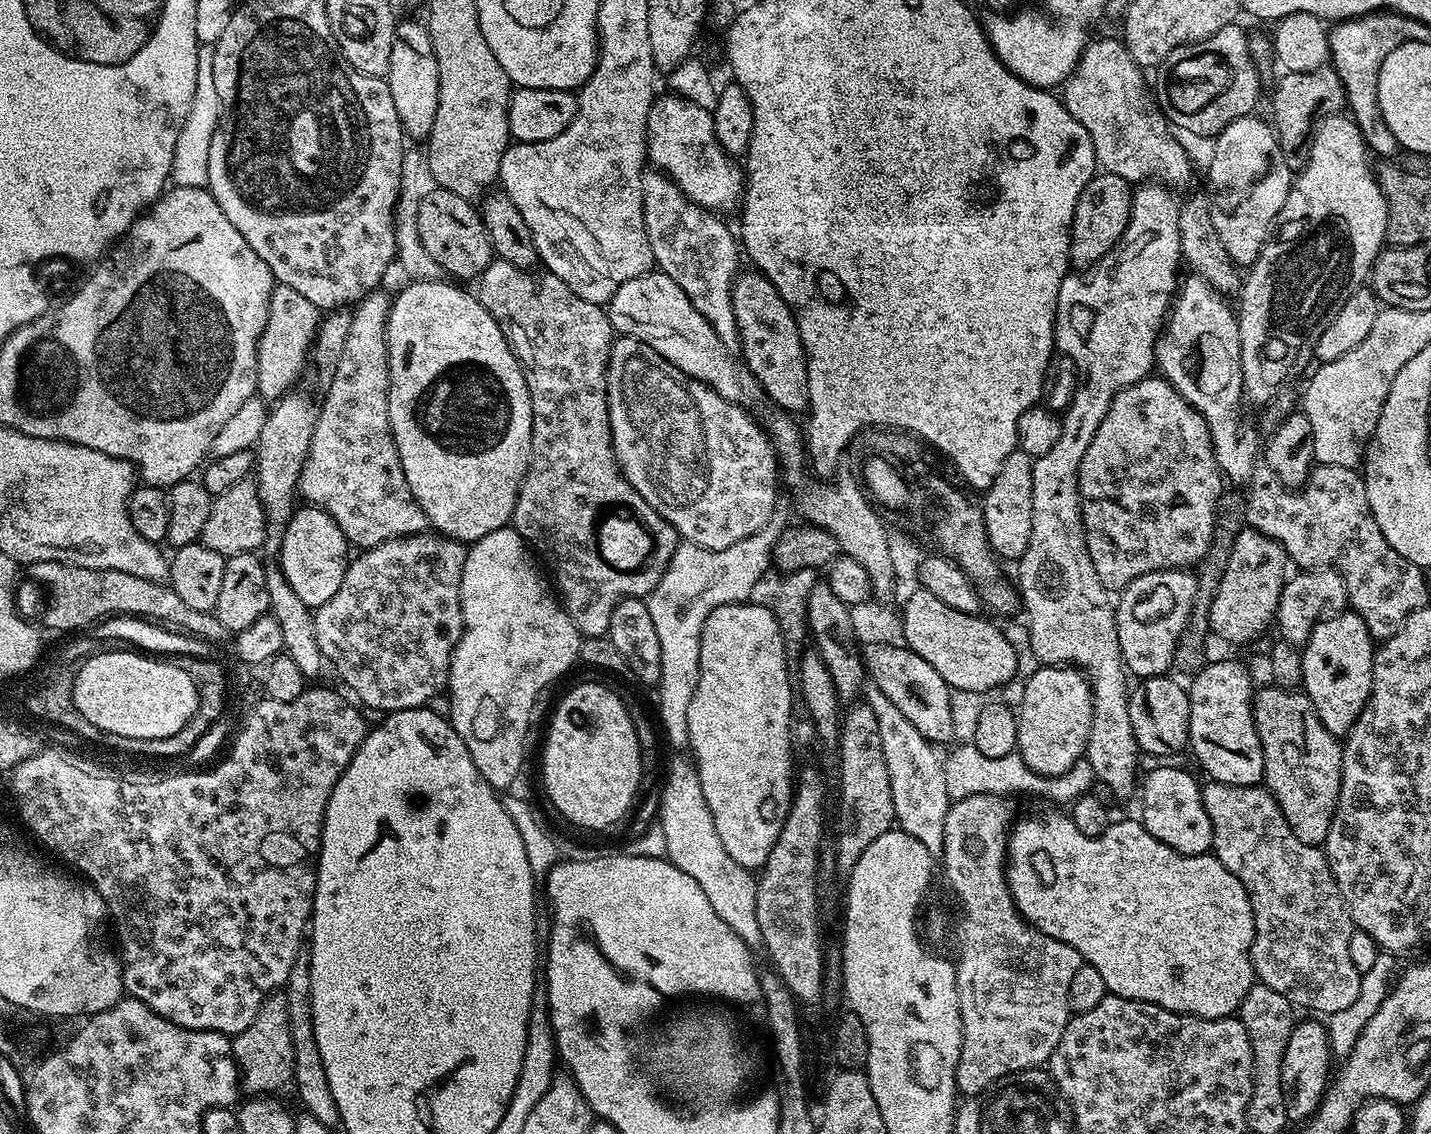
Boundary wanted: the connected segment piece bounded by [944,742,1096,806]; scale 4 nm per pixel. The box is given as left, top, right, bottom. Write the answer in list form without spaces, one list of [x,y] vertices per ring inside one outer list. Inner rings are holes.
[[[966,742],[956,747],[958,748],[954,749],[944,760],[946,790],[949,799],[953,801],[974,794],[1011,796],[1012,793],[1020,794],[1029,791],[1032,794],[1043,794],[1046,799],[1064,806],[1072,803],[1077,797],[1085,795],[1096,780],[1093,768],[1086,758],[1081,758],[1064,774],[1044,777],[1032,771],[1017,751],[1001,756],[1001,758],[989,758],[981,754],[972,742]]]

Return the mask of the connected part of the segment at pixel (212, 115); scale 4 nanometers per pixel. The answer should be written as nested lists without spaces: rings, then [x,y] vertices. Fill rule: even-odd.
[[[200,44],[198,50],[198,78],[194,78],[194,98],[190,102],[190,114],[178,130],[178,142],[174,146],[171,183],[177,188],[207,188],[210,178],[210,142],[222,118],[222,98],[214,87],[214,50],[215,44]]]

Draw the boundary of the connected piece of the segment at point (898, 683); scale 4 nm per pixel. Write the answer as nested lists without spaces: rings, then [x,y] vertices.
[[[882,644],[867,645],[862,655],[871,683],[876,684],[878,690],[882,690],[886,698],[890,698],[890,702],[898,706],[898,710],[902,710],[902,714],[906,714],[907,720],[927,740],[931,740],[937,746],[943,746],[947,740],[953,739],[955,730],[950,708],[953,689],[949,688],[942,674],[938,674],[938,670],[934,670],[934,666],[926,662],[926,658],[914,654],[907,646],[896,648],[893,645]]]

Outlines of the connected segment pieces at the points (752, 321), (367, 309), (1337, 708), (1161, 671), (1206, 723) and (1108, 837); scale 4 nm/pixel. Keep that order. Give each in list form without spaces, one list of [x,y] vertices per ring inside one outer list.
[[[765,276],[761,280],[744,280],[744,284],[735,281],[734,285],[740,292],[732,292],[734,308],[740,308],[740,316],[735,318],[736,328],[744,328],[739,334],[738,343],[742,346],[740,352],[742,360],[752,360],[748,367],[759,381],[765,392],[765,397],[774,401],[779,409],[792,414],[800,414],[800,404],[809,402],[809,372],[806,366],[804,347],[801,344],[800,331],[796,320],[788,320],[793,312],[786,306],[785,300],[776,300],[777,288]]]
[[[384,290],[369,292],[351,309],[350,334],[346,334],[346,346],[342,349],[342,359],[338,370],[334,370],[332,385],[323,393],[316,429],[312,435],[312,445],[300,472],[298,492],[309,505],[320,508],[342,530],[349,545],[357,549],[373,548],[387,540],[399,536],[414,536],[429,527],[422,506],[410,494],[402,462],[398,458],[396,443],[390,426],[390,366],[388,365],[388,315],[392,309],[393,297]]]
[[[1351,610],[1338,612],[1318,621],[1310,638],[1303,644],[1300,657],[1302,658],[1302,691],[1310,698],[1322,726],[1330,730],[1337,738],[1348,735],[1354,726],[1358,714],[1372,697],[1372,657],[1374,655],[1374,637],[1366,626],[1366,622],[1358,613]]]
[[[1183,568],[1154,570],[1134,578],[1119,593],[1120,601],[1115,601],[1116,625],[1118,626],[1118,646],[1122,650],[1124,667],[1133,677],[1162,676],[1173,667],[1176,648],[1180,645],[1180,635],[1192,615],[1192,599],[1196,596],[1196,572]]]
[[[1236,660],[1205,663],[1187,685],[1190,702],[1190,752],[1218,784],[1259,785],[1264,778],[1264,751],[1252,713],[1254,687],[1248,672]]]
[[[1056,810],[1060,812],[1040,812],[1037,816],[1028,816],[1025,820],[1017,819],[1013,823],[1011,833],[1008,838],[1008,863],[1006,865],[1006,875],[1008,877],[1008,889],[1014,898],[1016,908],[1022,913],[1025,920],[1032,924],[1042,934],[1046,934],[1050,938],[1054,938],[1058,942],[1066,942],[1066,946],[1074,946],[1074,950],[1078,950],[1081,961],[1083,963],[1094,966],[1094,970],[1098,970],[1098,974],[1102,974],[1102,979],[1106,981],[1109,993],[1113,996],[1121,996],[1122,998],[1130,998],[1131,1000],[1141,1000],[1142,1002],[1150,1002],[1162,1006],[1171,1012],[1182,1012],[1189,1016],[1201,1016],[1207,1020],[1214,1018],[1222,1018],[1223,1016],[1231,1016],[1239,1009],[1242,998],[1246,998],[1246,994],[1252,989],[1254,983],[1254,973],[1252,970],[1252,939],[1254,938],[1254,914],[1250,906],[1250,898],[1248,891],[1242,886],[1242,882],[1238,882],[1238,878],[1234,878],[1234,874],[1230,874],[1230,870],[1226,870],[1226,866],[1222,866],[1222,862],[1215,854],[1205,854],[1203,856],[1187,856],[1186,854],[1178,854],[1178,850],[1174,850],[1170,846],[1166,846],[1162,842],[1158,842],[1158,838],[1154,838],[1154,834],[1150,834],[1144,829],[1143,823],[1139,819],[1120,820],[1108,825],[1107,830],[1097,836],[1087,836],[1082,834],[1082,830],[1078,830],[1078,826],[1074,826],[1071,815],[1064,810]]]

